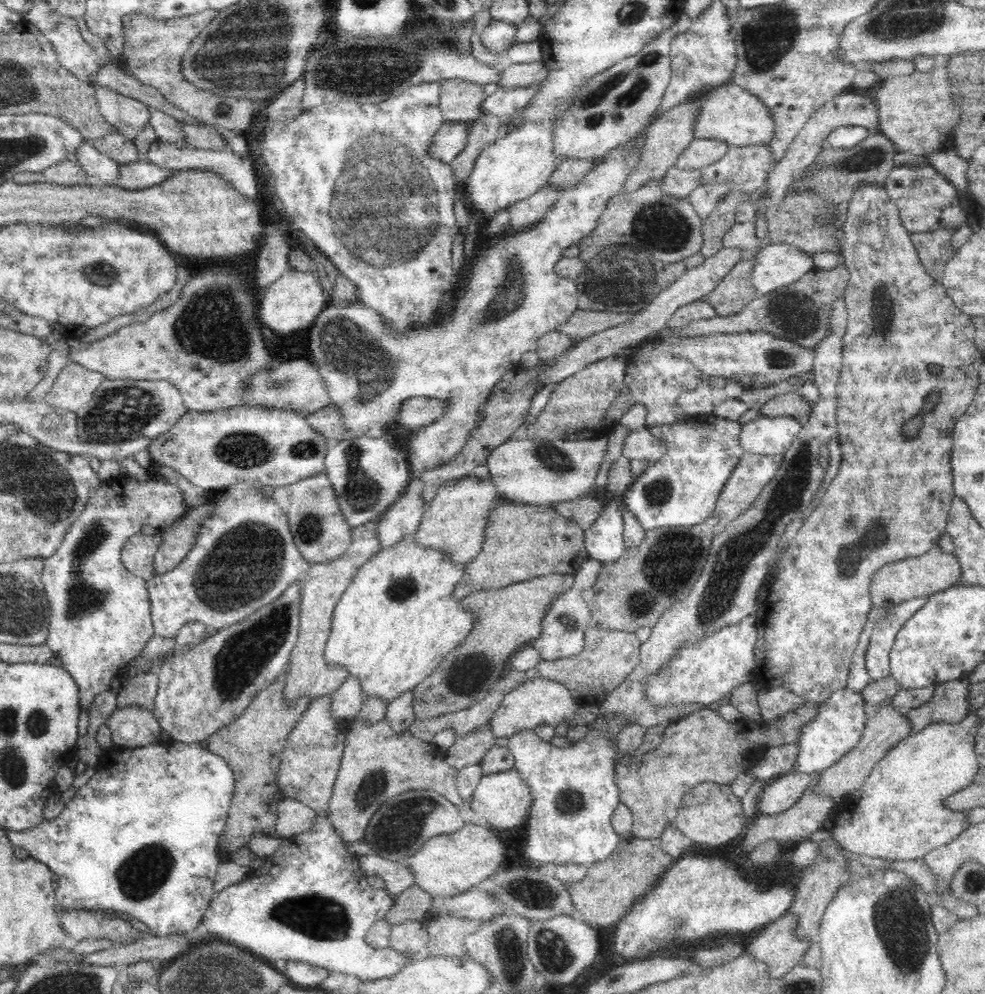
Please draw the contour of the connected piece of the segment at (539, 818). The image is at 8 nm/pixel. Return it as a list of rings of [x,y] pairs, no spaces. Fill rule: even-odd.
[[[623,714],[604,719],[604,728],[600,731],[593,728],[586,739],[566,748],[545,742],[533,730],[521,731],[509,739],[515,770],[533,796],[524,846],[524,862],[530,868],[544,868],[548,864],[590,866],[614,854],[622,840],[611,823],[615,809],[621,804],[614,778],[620,755],[613,746],[616,734],[631,723]],[[608,734],[611,734],[610,741]]]

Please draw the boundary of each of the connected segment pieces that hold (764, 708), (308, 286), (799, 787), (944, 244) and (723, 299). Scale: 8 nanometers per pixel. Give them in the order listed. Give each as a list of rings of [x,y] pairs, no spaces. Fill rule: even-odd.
[[[775,687],[766,691],[757,691],[758,704],[760,704],[761,718],[765,722],[776,722],[782,716],[801,708],[805,701],[786,691],[782,687]]]
[[[289,269],[261,293],[257,318],[264,329],[274,330],[276,334],[290,334],[294,330],[307,330],[329,303],[330,298],[323,292],[317,271]]]
[[[798,770],[771,780],[759,794],[758,815],[772,816],[793,808],[810,782],[811,775]]]
[[[952,227],[929,232],[910,233],[921,264],[926,272],[938,281],[943,277],[948,260],[955,255],[955,248],[952,247],[952,237],[955,233],[956,229],[952,229]]]
[[[752,260],[741,261],[722,278],[712,292],[702,298],[715,309],[717,316],[738,314],[758,296],[752,285],[754,267],[755,262]]]

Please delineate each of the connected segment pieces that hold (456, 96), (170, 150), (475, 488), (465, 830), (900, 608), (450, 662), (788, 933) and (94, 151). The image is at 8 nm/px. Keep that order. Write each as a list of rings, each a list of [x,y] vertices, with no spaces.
[[[448,79],[440,80],[442,92],[440,92],[440,109],[444,120],[448,122],[472,122],[478,120],[484,113],[482,106],[486,100],[486,94],[482,86],[468,80]]]
[[[158,140],[152,142],[150,150],[147,152],[147,159],[156,166],[165,169],[180,170],[207,170],[219,174],[226,182],[229,182],[242,197],[257,202],[258,198],[258,180],[256,180],[256,172],[252,165],[252,160],[248,157],[240,157],[240,155],[232,152],[230,149],[200,150],[190,146],[176,146],[171,142],[160,142]]]
[[[471,475],[448,482],[437,490],[436,496],[428,503],[412,539],[420,546],[445,552],[454,564],[467,565],[482,550],[487,520],[490,511],[497,506],[499,495],[490,479]]]
[[[467,825],[450,834],[432,837],[414,856],[401,860],[414,875],[415,884],[437,902],[452,898],[496,874],[504,863],[506,846],[487,825]]]
[[[928,597],[910,598],[910,600],[902,602],[902,604],[888,606],[886,607],[888,616],[884,620],[876,622],[876,626],[874,626],[868,640],[866,653],[867,675],[870,676],[872,682],[891,675],[889,652],[895,643],[895,636],[904,622],[926,604]]]
[[[554,573],[510,584],[504,588],[490,588],[490,590],[472,592],[470,596],[462,599],[459,602],[460,608],[473,612],[477,621],[474,623],[470,634],[452,652],[444,656],[444,660],[440,662],[440,667],[421,684],[418,684],[417,688],[413,689],[415,718],[428,720],[428,718],[456,713],[471,708],[475,703],[482,701],[488,695],[488,691],[494,687],[494,684],[504,676],[509,658],[516,651],[538,638],[542,632],[542,619],[551,602],[563,592],[568,592],[573,584],[574,575]]]
[[[786,912],[782,918],[762,927],[760,934],[745,948],[746,954],[766,964],[768,974],[774,978],[786,976],[810,949],[809,938],[795,935],[798,919]]]
[[[85,139],[76,154],[76,164],[84,169],[93,182],[112,186],[120,176],[121,164],[102,154],[90,140]]]

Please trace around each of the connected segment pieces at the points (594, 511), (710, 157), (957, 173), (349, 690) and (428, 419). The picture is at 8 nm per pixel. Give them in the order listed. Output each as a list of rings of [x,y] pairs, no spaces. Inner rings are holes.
[[[595,496],[552,503],[549,506],[562,516],[576,521],[583,528],[592,526],[605,508]]]
[[[694,137],[694,140],[682,152],[675,164],[679,169],[696,170],[718,162],[728,152],[729,144],[718,139],[702,139]]]
[[[942,150],[931,152],[927,157],[929,164],[936,170],[944,173],[947,179],[960,193],[969,196],[968,161],[962,158],[955,150]]]
[[[349,676],[344,685],[331,695],[331,698],[333,718],[347,724],[352,723],[359,716],[366,699],[360,681],[352,676]]]
[[[412,397],[404,401],[398,422],[406,426],[404,430],[418,429],[419,427],[432,424],[446,412],[446,401],[430,397]]]

